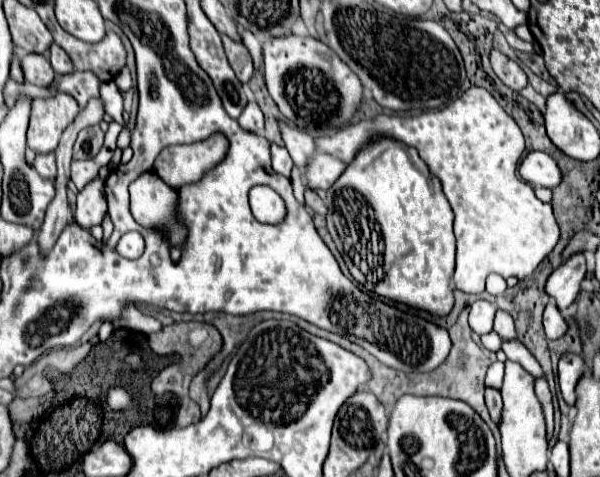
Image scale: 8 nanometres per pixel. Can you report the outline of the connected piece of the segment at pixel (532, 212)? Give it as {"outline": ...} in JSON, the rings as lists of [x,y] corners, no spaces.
{"outline":[[[471,87],[445,109],[417,117],[379,115],[373,121],[359,121],[339,129],[331,137],[317,139],[317,147],[323,153],[351,163],[359,149],[379,137],[391,137],[415,147],[429,171],[441,181],[443,193],[455,213],[457,267],[453,283],[459,291],[483,293],[485,279],[491,273],[499,273],[505,279],[517,277],[521,281],[529,277],[557,245],[559,227],[551,205],[541,203],[533,187],[517,173],[519,159],[525,151],[523,133],[489,91]]]}

